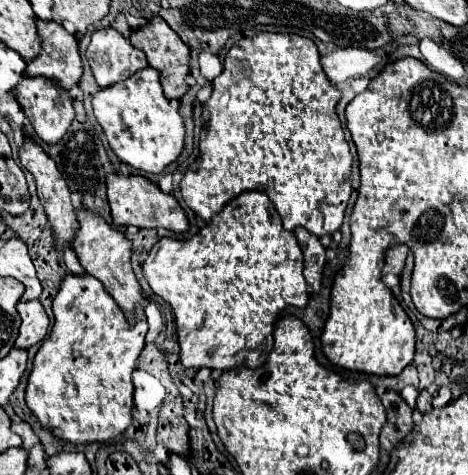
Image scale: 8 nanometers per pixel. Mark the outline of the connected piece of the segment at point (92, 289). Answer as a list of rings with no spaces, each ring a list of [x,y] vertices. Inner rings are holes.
[[[67,275],[61,283],[57,299],[53,301],[55,325],[51,335],[39,347],[33,369],[29,375],[25,401],[27,407],[35,413],[39,423],[51,431],[55,437],[71,441],[71,443],[103,443],[119,437],[131,425],[131,409],[133,409],[133,381],[131,373],[135,371],[135,363],[139,359],[141,349],[145,347],[147,321],[143,307],[135,307],[135,325],[129,325],[121,307],[115,299],[105,291],[103,283],[99,283],[93,275]]]

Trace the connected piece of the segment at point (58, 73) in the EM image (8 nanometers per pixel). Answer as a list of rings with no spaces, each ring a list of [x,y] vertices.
[[[37,21],[37,29],[43,49],[31,63],[27,63],[27,75],[47,77],[55,83],[61,83],[61,87],[69,91],[83,75],[77,37],[67,33],[65,27],[55,21]]]

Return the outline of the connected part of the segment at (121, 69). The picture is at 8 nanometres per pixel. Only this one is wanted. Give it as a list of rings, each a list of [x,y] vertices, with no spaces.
[[[105,27],[93,33],[87,49],[87,61],[99,87],[125,81],[137,71],[149,67],[145,53],[135,49],[129,39],[125,39],[113,27]]]

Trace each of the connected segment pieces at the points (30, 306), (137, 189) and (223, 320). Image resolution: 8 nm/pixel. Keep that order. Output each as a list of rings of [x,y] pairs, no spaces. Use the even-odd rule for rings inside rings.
[[[37,299],[19,303],[17,311],[21,315],[21,327],[19,327],[19,337],[15,341],[15,347],[29,349],[31,345],[41,343],[49,333],[49,317],[41,307],[41,303]]]
[[[107,175],[107,199],[111,205],[111,217],[115,225],[135,227],[163,227],[173,233],[185,233],[189,229],[187,215],[173,195],[163,193],[155,183],[141,175]]]
[[[261,191],[241,193],[237,199],[229,201],[223,211],[217,213],[213,221],[191,239],[159,239],[143,263],[143,273],[153,293],[173,307],[177,341],[181,347],[179,359],[185,367],[195,369],[207,367],[227,371],[239,365],[249,369],[263,367],[267,355],[271,353],[271,325],[275,323],[277,313],[289,305],[305,307],[309,301],[301,247],[295,235],[283,229],[279,213]]]

